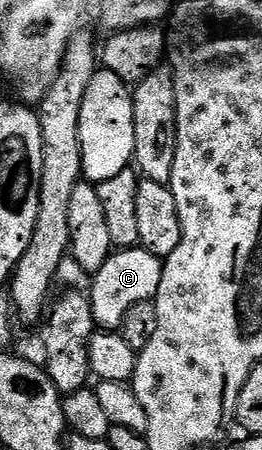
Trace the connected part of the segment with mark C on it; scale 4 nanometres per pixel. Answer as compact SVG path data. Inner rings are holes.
M141 247L111 252L104 267L93 274L88 285L95 326L102 331L121 330L124 315L128 315L128 311L136 307L136 303L153 301L158 295L163 264L163 258L152 255Z

